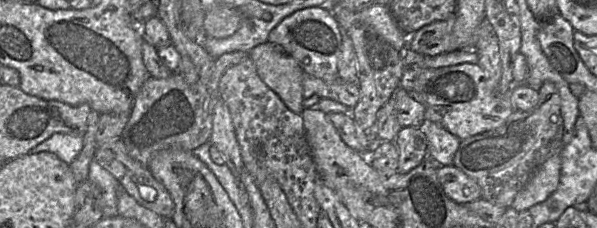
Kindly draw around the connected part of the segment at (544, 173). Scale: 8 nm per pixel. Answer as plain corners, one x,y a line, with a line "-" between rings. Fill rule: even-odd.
561,152
540,165
526,186
516,195
512,207
521,212
545,201
558,187
561,175

